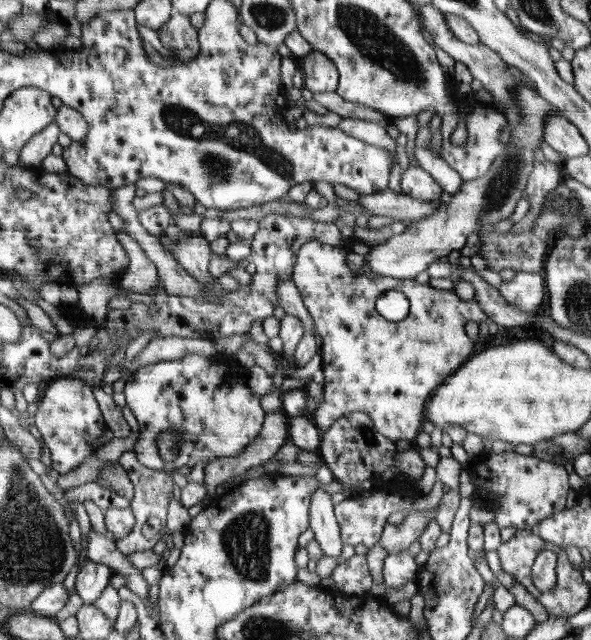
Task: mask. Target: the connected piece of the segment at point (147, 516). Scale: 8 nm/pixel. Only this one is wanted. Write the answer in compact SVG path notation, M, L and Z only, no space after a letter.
M135 451L124 452L118 462L125 468L127 475L129 475L131 482L133 482L133 499L131 500L130 508L137 519L137 523L134 525L134 530L130 536L117 541L118 550L127 556L133 553L153 550L155 545L166 535L166 530L168 529L167 506L169 506L169 499L173 495L173 484L175 482L169 472L141 465L137 461Z

